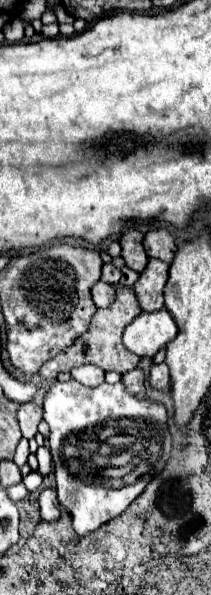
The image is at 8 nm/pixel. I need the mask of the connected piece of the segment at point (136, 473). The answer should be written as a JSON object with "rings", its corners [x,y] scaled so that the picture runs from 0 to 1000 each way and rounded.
{"rings":[[[360,639],[265,642],[209,666],[209,706],[237,716],[237,760],[275,817],[275,844],[341,864],[341,884],[379,901],[569,867],[682,827],[701,810],[777,790],[815,766],[787,682],[768,676],[645,669],[597,655],[578,639],[550,645],[493,642],[445,652],[417,652]]]}

